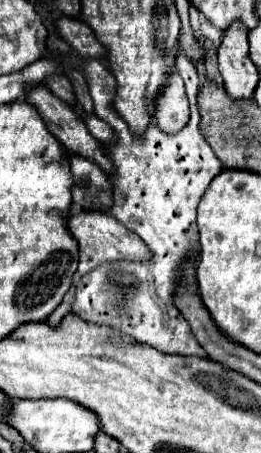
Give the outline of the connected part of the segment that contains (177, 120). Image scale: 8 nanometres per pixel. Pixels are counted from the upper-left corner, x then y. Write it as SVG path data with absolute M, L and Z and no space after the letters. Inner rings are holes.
M174 73L168 77L168 85L164 87L164 93L156 99L156 125L164 133L178 133L188 123L188 97L184 93L184 83Z

